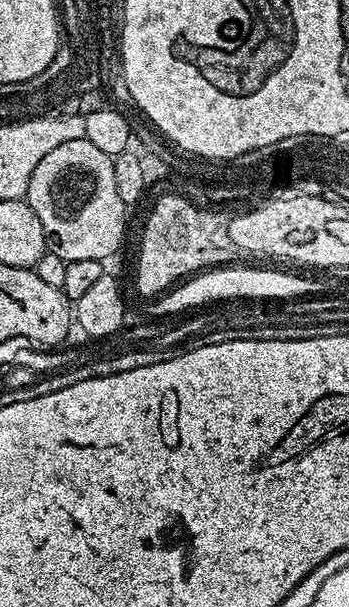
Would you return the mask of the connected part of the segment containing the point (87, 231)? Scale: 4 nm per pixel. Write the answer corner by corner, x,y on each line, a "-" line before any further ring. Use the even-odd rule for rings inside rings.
84,137
77,142
75,140
67,140
67,144
59,144
59,148
54,148
52,152
47,152
47,156
43,156
43,160
39,160
39,165
37,165
35,172
31,176
27,195
29,207
33,209
35,216
39,216
39,224
43,224
46,235
51,239
52,249
66,264
75,260
108,260
120,248
121,241
125,238
125,211
127,211
127,205
120,199
119,190
116,188
113,164
114,159
110,155
99,152
99,148
95,148
95,144
91,144

